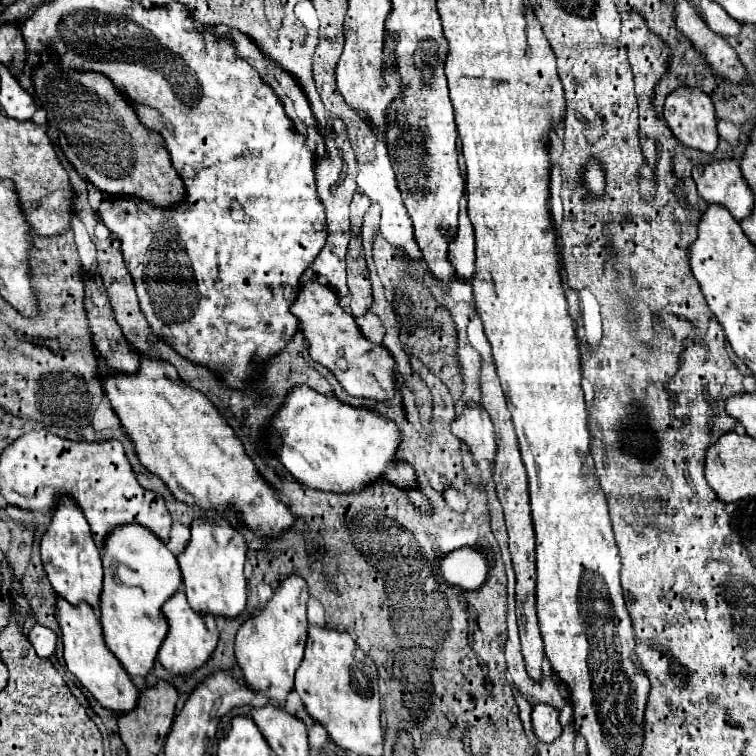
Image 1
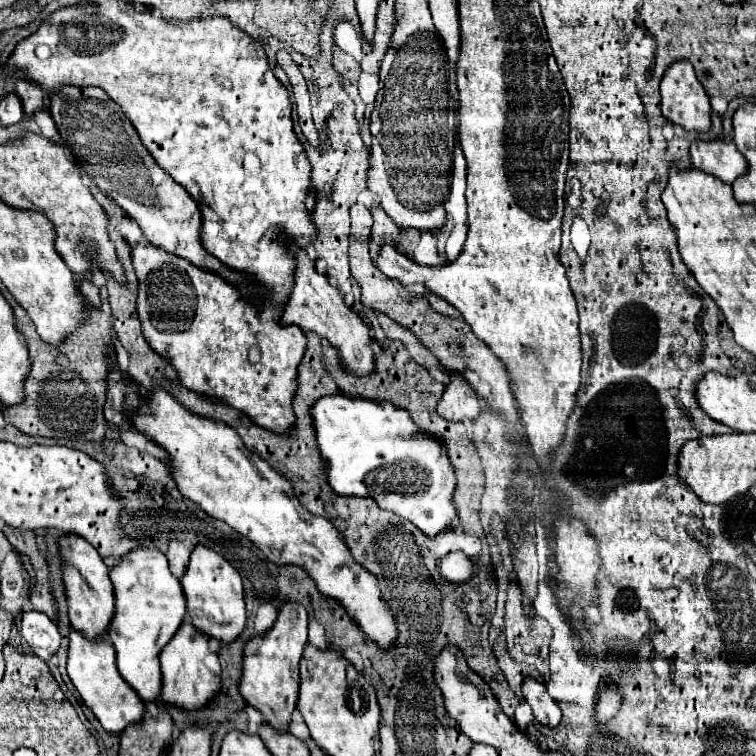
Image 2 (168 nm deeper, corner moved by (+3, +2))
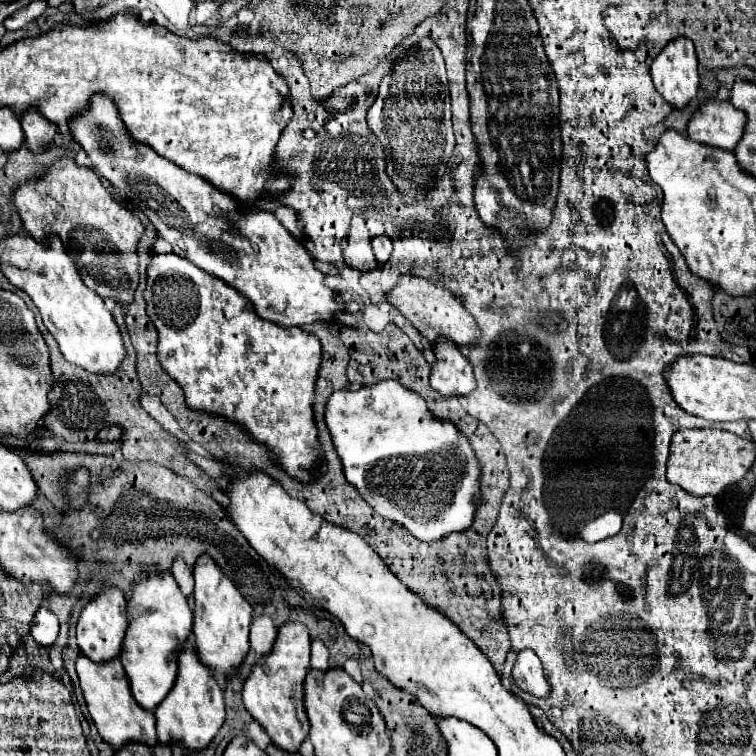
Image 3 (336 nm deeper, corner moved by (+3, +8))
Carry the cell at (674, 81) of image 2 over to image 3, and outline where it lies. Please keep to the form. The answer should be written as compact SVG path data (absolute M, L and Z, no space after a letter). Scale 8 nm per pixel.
M679 37L671 41L653 61L651 77L655 89L675 109L687 107L699 93L697 53L693 41Z

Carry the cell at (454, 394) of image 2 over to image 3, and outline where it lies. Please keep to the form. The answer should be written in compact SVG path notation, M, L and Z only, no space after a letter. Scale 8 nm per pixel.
M439 339L435 345L435 365L431 367L431 387L441 393L441 397L467 397L469 393L473 393L473 389L477 387L475 377L473 377L473 369L469 359L457 349L457 345L453 345L451 341Z

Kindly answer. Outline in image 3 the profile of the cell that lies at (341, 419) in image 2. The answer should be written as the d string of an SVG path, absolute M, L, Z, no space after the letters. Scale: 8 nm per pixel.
M381 381L377 385L369 385L369 387L359 387L359 389L341 389L341 391L333 391L333 395L329 397L327 401L327 407L325 407L325 423L329 427L329 433L331 433L331 439L333 439L333 445L335 445L335 451L343 463L343 473L345 473L345 479L357 487L357 491L361 493L361 497L381 515L381 517L389 517L391 521L395 523L401 523L405 529L409 529L411 535L415 535L419 541L437 541L437 539L443 539L447 537L449 533L455 533L455 531L465 531L467 527L471 527L473 523L473 513L475 513L475 497L479 495L479 463L477 459L473 457L473 451L467 443L467 439L457 431L457 427L449 421L449 419L437 419L433 413L429 413L425 401L405 389L401 383L397 381Z

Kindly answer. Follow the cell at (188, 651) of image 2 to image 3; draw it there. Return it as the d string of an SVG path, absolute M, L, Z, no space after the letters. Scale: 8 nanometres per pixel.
M185 641L185 649L181 649L177 667L177 681L169 691L169 697L165 697L165 701L161 701L161 705L155 709L157 739L159 743L181 741L187 749L203 749L217 735L225 721L223 689L215 681L213 671L201 663L191 641Z

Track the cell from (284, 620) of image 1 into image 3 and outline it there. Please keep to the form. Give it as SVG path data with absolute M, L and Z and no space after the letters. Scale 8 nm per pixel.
M287 621L279 627L273 649L253 667L243 685L243 703L247 711L269 733L273 745L285 751L299 751L299 745L309 733L309 721L303 709L303 681L309 671L309 645L311 637L305 625Z

